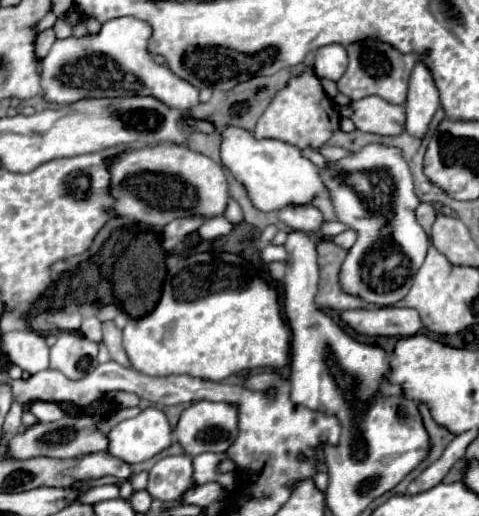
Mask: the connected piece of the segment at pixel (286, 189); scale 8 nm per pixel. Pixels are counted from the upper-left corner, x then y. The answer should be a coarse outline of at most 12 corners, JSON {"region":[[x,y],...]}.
{"region":[[218,131],[220,161],[252,205],[278,211],[324,193],[296,145]]}

